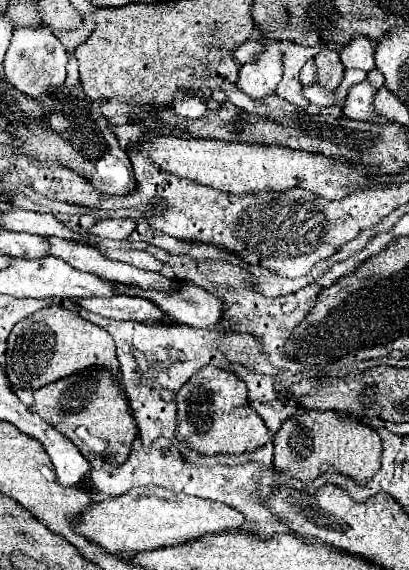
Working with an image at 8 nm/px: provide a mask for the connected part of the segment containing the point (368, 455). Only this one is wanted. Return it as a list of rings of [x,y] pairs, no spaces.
[[[299,409],[293,417],[285,419],[275,433],[273,445],[275,469],[291,473],[301,481],[311,481],[321,473],[345,473],[363,485],[379,471],[383,453],[381,437],[375,429],[345,413],[317,409]]]

